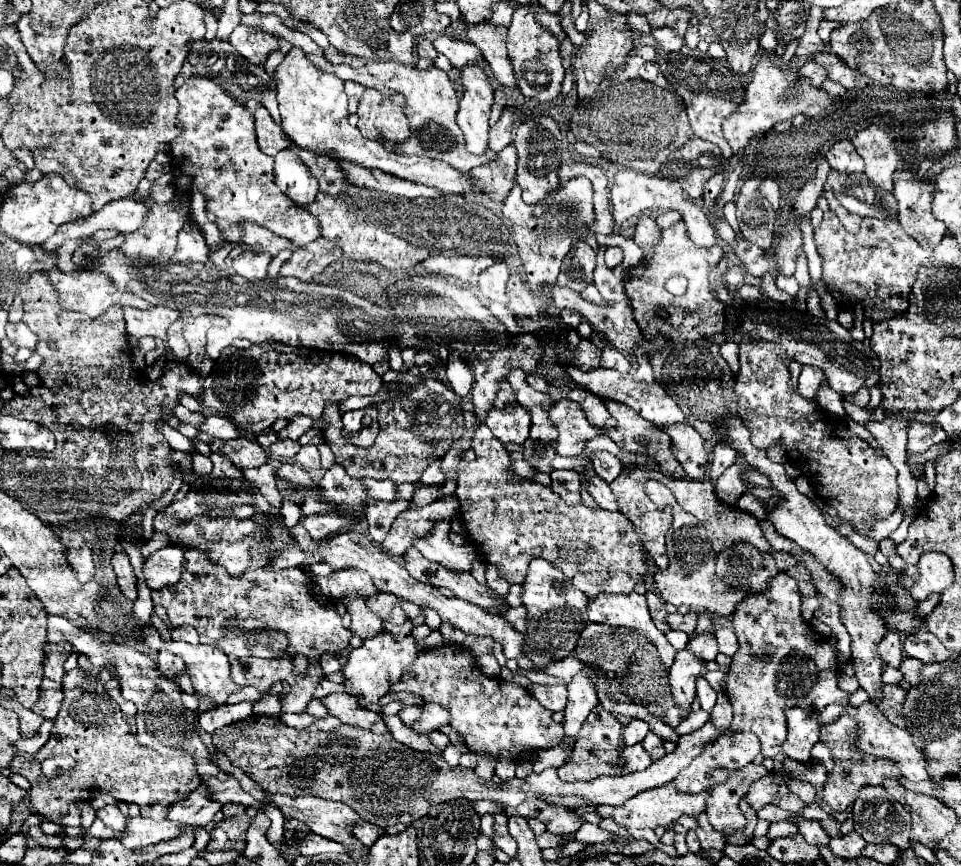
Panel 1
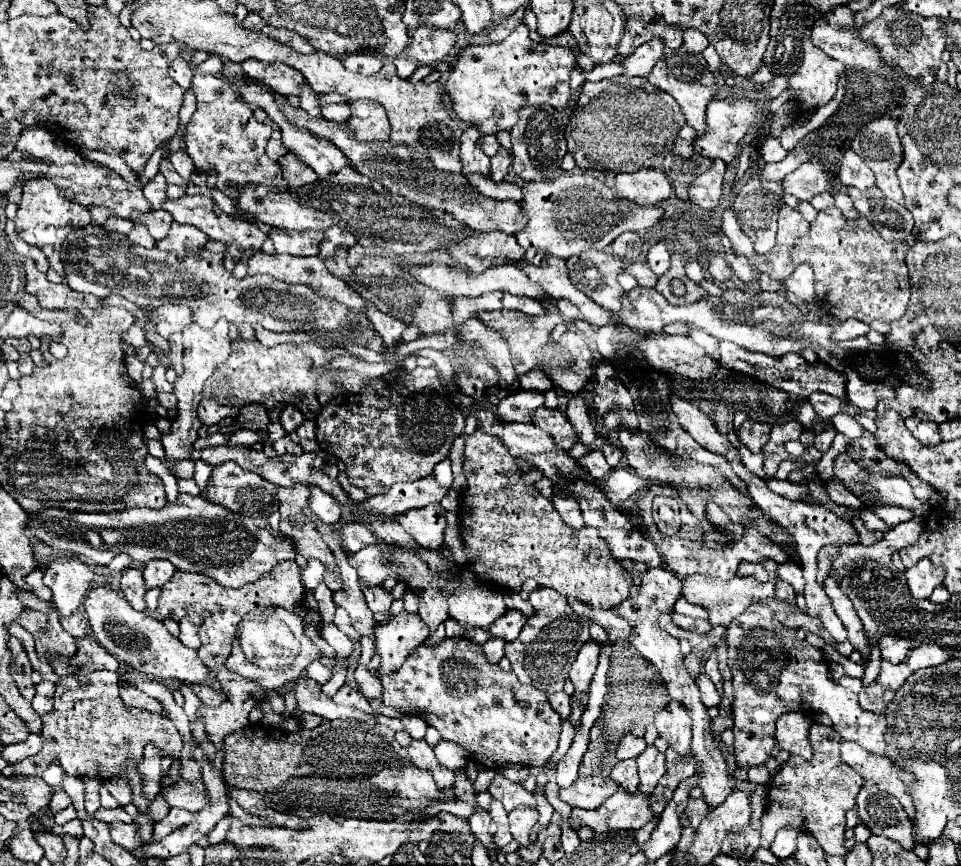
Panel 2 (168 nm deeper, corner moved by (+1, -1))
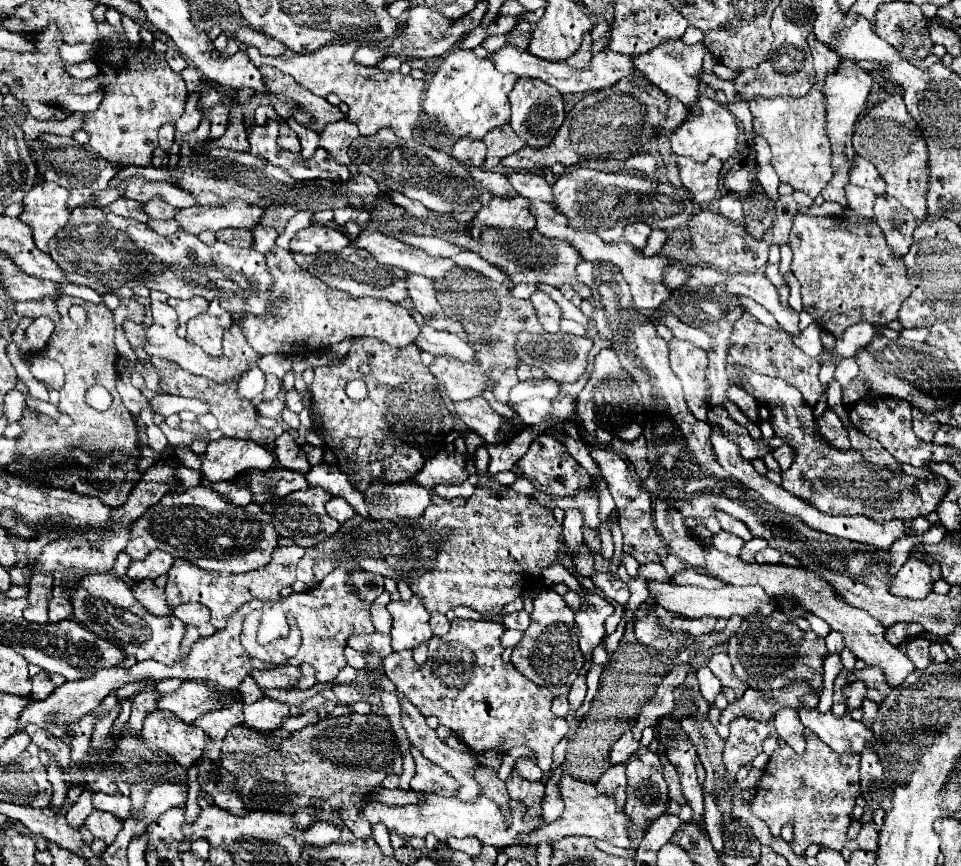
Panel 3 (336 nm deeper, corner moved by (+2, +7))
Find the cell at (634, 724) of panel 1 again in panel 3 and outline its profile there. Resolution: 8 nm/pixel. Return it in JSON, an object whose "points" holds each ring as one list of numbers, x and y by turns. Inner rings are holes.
{"points":[[625,732,625,734,613,744,613,748,611,748,611,752,609,752,611,764,623,764,623,762,627,762,629,756,631,756,633,752,637,752,637,748,639,748,639,742,633,738,631,732]]}

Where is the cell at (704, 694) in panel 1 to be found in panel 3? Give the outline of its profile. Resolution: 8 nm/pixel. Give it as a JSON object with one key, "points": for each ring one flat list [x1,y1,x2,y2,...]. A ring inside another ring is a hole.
{"points":[[701,666,697,670,697,684,699,684,699,690,701,690,703,698,709,704,715,702,715,696,721,692,721,682,719,682,719,678,707,666]]}

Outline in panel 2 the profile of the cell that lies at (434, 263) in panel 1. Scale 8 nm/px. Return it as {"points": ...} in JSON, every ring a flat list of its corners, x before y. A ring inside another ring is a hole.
{"points":[[500,230,472,232,466,238,454,242,454,252,450,252,460,264,466,260,466,270,480,274,494,264,516,262,524,258,522,246,516,242,514,234]]}

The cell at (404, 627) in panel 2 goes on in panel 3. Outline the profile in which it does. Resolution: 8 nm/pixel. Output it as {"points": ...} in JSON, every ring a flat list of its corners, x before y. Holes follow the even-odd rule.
{"points":[[413,596,409,602,391,602,387,610,393,616,393,626,389,632,393,650,413,650,431,640,433,632,429,626,429,612,423,608,417,596]]}

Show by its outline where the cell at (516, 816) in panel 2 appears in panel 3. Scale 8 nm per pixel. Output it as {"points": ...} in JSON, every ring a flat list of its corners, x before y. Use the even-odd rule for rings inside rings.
{"points":[[515,772,505,780,507,792,511,800,525,804,525,816,539,816,541,814,541,800,545,794,543,782,527,782]]}

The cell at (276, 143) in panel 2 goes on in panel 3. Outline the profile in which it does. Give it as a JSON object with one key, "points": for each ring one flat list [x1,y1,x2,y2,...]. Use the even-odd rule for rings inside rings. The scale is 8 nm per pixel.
{"points":[[283,122,283,124,281,124,277,144,279,144,283,150,291,150,291,152,299,152,299,150,301,150,299,140,297,140,297,134,289,128,289,124,287,124,287,122]]}

